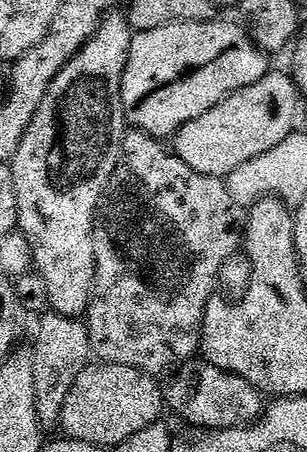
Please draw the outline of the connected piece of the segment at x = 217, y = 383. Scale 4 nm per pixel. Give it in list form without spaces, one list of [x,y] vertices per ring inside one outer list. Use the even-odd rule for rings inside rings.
[[[186,363],[172,374],[173,382],[164,386],[165,404],[174,409],[185,421],[190,421],[197,431],[216,429],[244,429],[260,418],[263,412],[263,394],[247,379],[223,371],[208,363]]]

